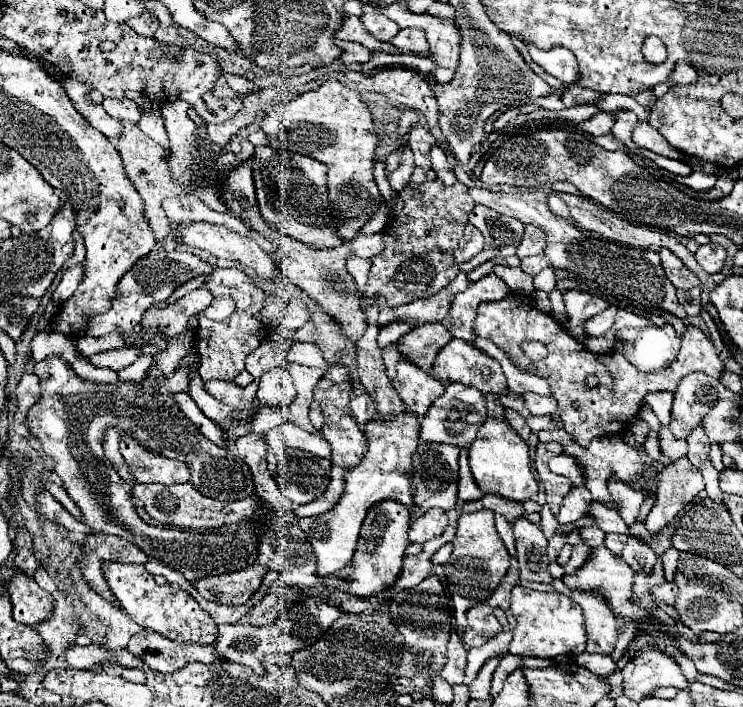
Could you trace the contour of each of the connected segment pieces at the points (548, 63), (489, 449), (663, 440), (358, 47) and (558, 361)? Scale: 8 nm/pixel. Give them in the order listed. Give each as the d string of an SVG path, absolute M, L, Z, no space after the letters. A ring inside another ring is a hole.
M528 44L528 52L538 66L542 66L548 74L558 78L562 84L570 84L570 82L578 80L576 56L570 50L566 50L564 46L540 50L540 48L534 48L534 44Z
M488 418L484 422L484 426L478 430L474 444L468 450L468 462L474 482L484 494L496 494L512 502L526 502L538 492L538 484L530 468L528 446L506 420Z
M662 426L658 430L658 442L660 442L660 450L662 454L666 454L670 460L682 458L686 454L686 442L684 440L676 440L670 432L668 426Z
M338 40L338 48L342 50L342 58L340 62L344 64L354 64L354 62L366 62L370 58L370 50L364 48L362 44L356 44L356 42L344 42L344 40Z
M510 294L494 304L482 304L477 310L474 331L478 337L488 338L498 348L502 348L518 368L538 374L550 384L550 392L558 402L558 414L562 418L562 424L566 432L570 432L576 438L608 436L608 434L618 434L620 430L624 432L632 416L640 412L640 404L648 392L658 392L658 390L674 392L678 380L696 370L702 370L704 374L710 374L714 378L718 378L722 372L722 360L718 358L718 350L708 340L708 336L696 326L690 326L684 332L678 358L674 360L672 366L668 366L662 372L646 374L646 372L638 372L624 358L622 352L612 352L604 356L588 352L576 338L572 338L566 332L566 328L560 322L556 322L550 314L538 310L532 296L520 296L520 294ZM526 338L546 344L548 358L542 362L530 362L520 348L520 344ZM588 376L598 376L600 384L596 386L596 390L588 390L584 386L584 380ZM572 402L578 402L580 408L574 410L570 406Z

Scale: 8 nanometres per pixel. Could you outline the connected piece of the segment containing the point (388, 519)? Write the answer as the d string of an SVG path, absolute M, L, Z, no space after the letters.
M380 502L376 506L370 508L360 536L358 536L358 546L352 558L352 566L354 572L346 576L346 580L350 582L348 592L352 596L358 598L370 598L380 594L386 588L392 588L396 578L402 572L402 560L404 560L404 550L408 548L410 540L408 540L408 508L402 506L400 502Z

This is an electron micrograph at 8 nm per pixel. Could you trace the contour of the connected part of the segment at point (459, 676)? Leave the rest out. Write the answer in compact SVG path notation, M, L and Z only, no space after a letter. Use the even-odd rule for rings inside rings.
M452 630L450 642L448 642L448 662L442 670L442 676L450 682L450 684L462 684L464 680L464 668L466 668L466 648L462 644L462 640L458 638L458 634Z

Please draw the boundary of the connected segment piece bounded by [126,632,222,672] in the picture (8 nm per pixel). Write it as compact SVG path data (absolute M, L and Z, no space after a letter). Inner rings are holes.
M140 632L134 634L126 646L134 656L138 656L150 670L158 672L176 672L190 662L212 664L222 660L214 652L214 644L200 646L200 644L178 644L174 640L164 638L158 632Z

